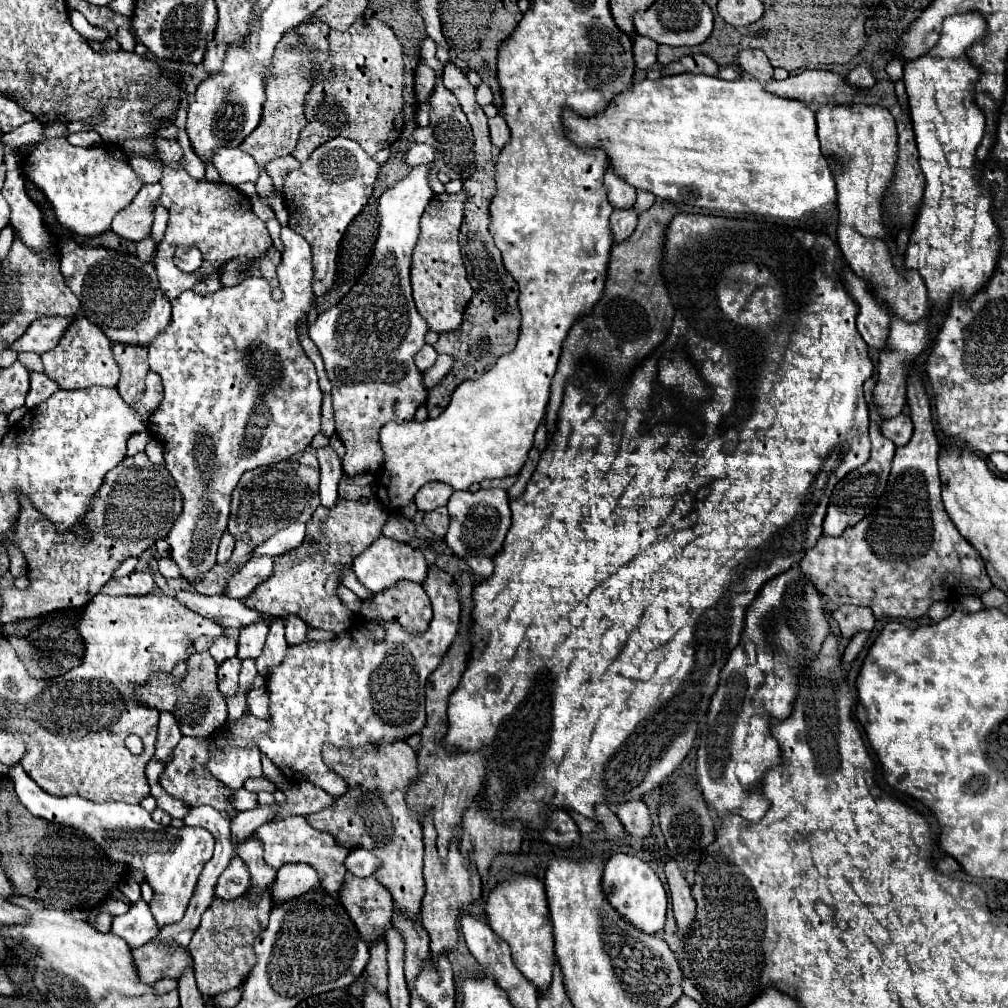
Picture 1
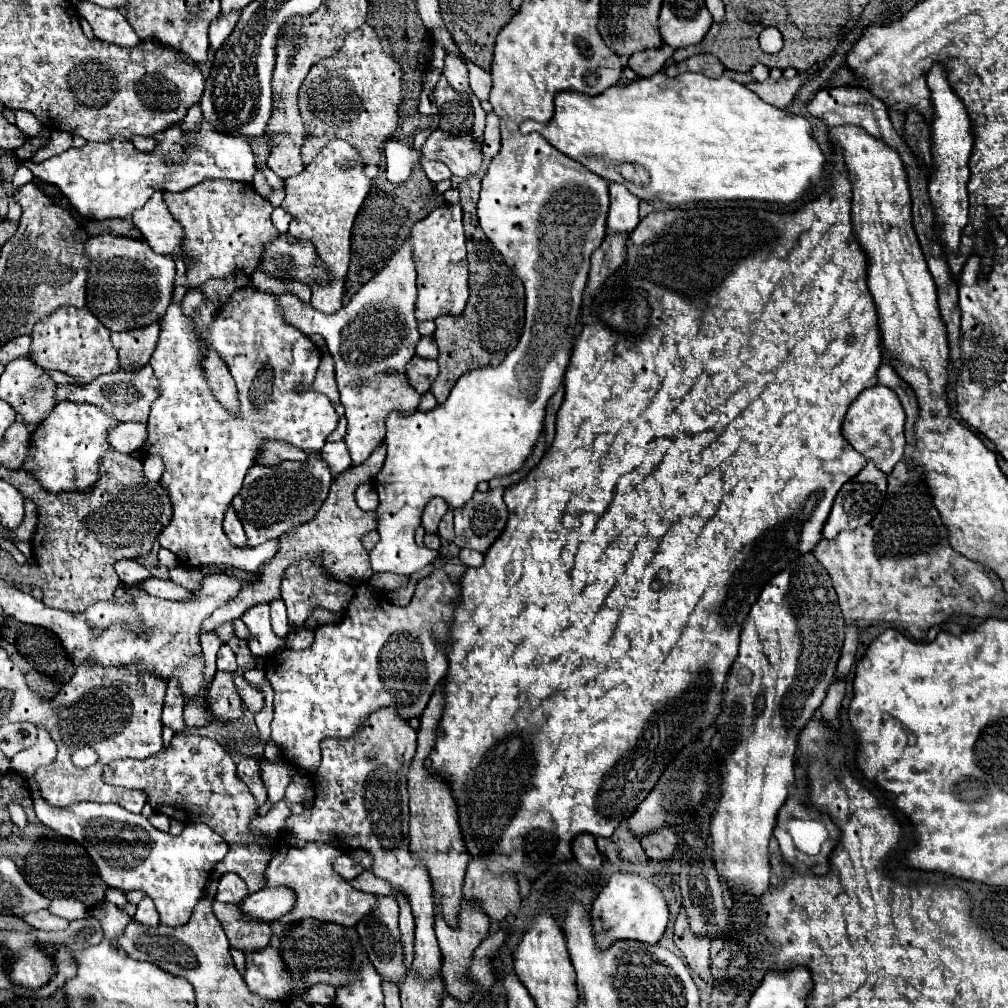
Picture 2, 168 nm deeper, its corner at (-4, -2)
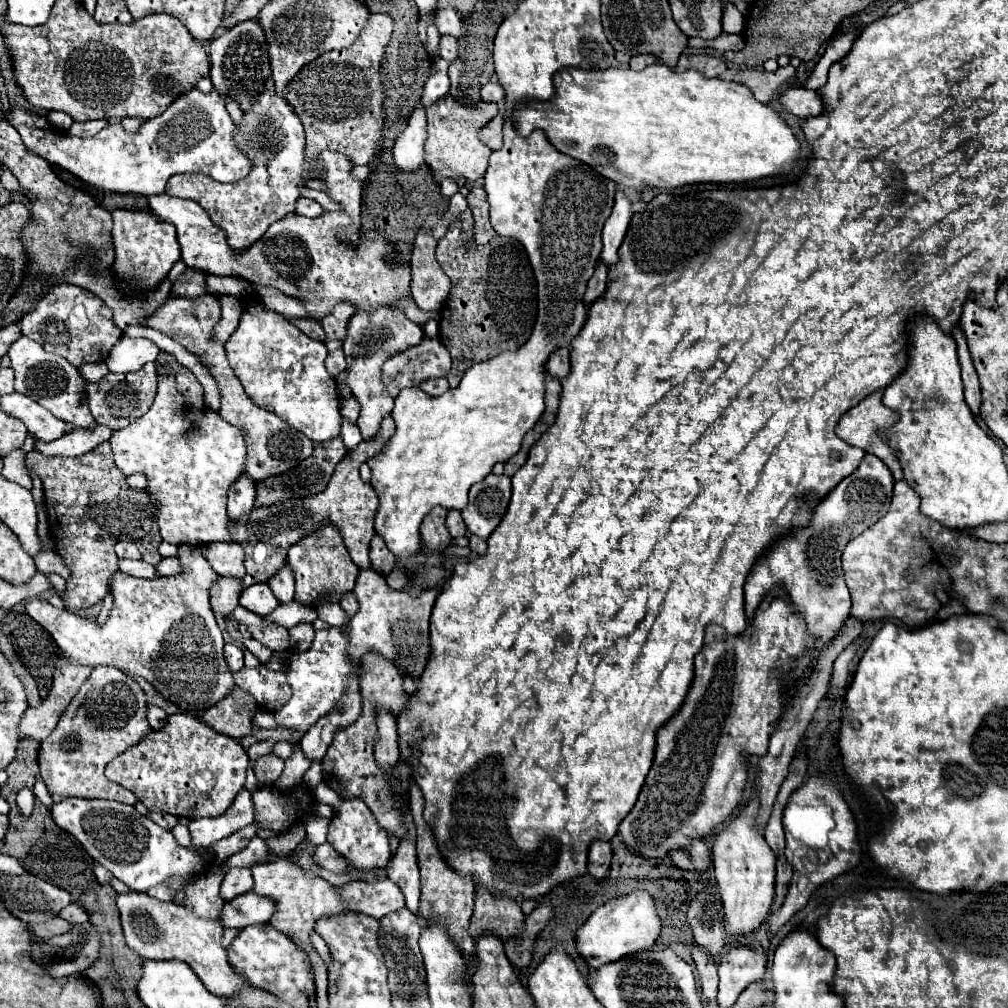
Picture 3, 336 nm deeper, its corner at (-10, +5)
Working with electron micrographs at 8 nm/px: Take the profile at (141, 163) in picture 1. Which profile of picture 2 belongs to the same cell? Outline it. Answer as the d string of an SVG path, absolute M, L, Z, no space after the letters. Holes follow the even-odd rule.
M134 136L132 139L133 146L139 150L139 152L153 152L157 141L155 138L143 138L142 136Z

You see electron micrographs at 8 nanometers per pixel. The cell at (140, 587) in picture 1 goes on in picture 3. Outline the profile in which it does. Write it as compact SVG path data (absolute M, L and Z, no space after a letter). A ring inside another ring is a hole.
M119 541L117 545L115 545L115 551L117 551L117 555L121 557L121 559L141 559L141 555L139 555L139 551L137 551L137 547L135 547L135 543L133 541Z

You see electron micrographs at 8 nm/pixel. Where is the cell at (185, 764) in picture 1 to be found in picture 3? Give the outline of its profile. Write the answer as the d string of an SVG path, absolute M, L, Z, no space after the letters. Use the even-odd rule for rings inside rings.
M187 713L167 715L161 731L149 731L145 739L117 755L107 767L109 781L133 791L149 811L165 811L175 817L219 817L245 787L249 757L239 741L225 737Z

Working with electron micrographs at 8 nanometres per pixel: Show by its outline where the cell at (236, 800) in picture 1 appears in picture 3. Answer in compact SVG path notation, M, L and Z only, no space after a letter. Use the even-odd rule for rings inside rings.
M265 755L265 757L259 757L255 763L253 763L253 773L259 781L259 785L271 785L279 779L279 775L283 773L283 759L277 757L277 755Z

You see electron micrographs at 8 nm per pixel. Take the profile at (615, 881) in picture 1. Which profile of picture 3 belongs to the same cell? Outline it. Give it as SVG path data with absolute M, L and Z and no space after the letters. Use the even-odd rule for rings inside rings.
M637 891L613 901L607 901L577 929L575 943L577 953L589 963L589 967L601 967L623 959L625 955L651 949L661 931L661 919L657 915L653 897L645 891Z

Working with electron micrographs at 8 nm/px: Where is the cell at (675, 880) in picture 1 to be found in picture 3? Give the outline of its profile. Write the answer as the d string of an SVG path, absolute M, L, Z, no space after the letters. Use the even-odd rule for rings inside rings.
M693 947L693 961L697 967L697 975L699 975L699 989L705 1001L715 1001L717 997L717 965L713 963L713 959L707 957L707 953L699 953L699 947Z

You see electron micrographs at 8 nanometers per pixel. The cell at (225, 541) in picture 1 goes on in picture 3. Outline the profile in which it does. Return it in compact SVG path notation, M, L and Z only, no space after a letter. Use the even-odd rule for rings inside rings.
M239 475L239 479L229 487L229 505L227 515L229 519L237 521L239 517L247 515L255 501L255 485L247 475Z

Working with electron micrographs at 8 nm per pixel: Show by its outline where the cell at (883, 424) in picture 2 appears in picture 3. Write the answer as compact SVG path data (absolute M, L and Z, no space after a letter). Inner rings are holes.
M877 391L877 393L869 395L865 401L861 401L859 405L855 405L853 409L849 409L849 411L839 419L839 423L837 423L837 427L835 427L835 433L837 433L845 443L849 443L849 445L853 445L853 447L861 447L865 453L877 455L877 457L893 471L893 479L895 479L895 481L901 481L901 479L903 479L901 465L899 465L895 453L893 453L893 449L887 449L885 441L883 441L883 439L879 437L879 433L877 433L877 429L887 429L887 427L893 425L895 419L897 419L897 413L895 413L893 409L887 409L887 407L881 403L881 395L883 395L883 393Z

